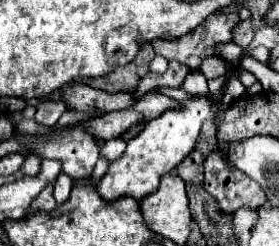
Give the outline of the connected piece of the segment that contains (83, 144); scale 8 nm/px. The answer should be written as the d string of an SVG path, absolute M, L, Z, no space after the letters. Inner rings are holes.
M83 127L63 131L63 135L49 141L43 141L37 135L27 135L21 139L29 141L33 151L41 153L41 157L63 161L63 171L73 179L89 179L99 159L99 147Z

